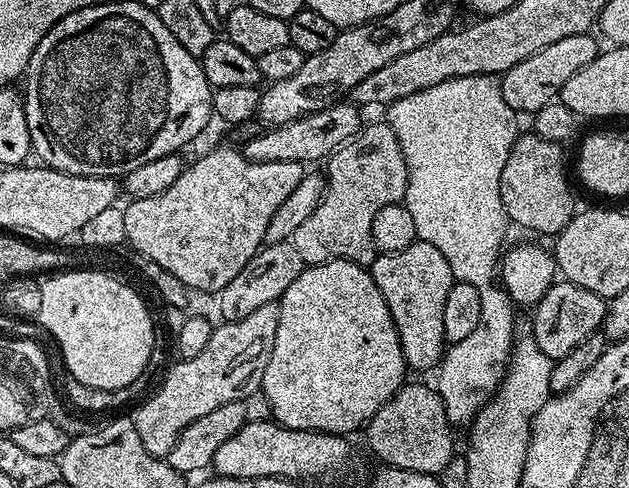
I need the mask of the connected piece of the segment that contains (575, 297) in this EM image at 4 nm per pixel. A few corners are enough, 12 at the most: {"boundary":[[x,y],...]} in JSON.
{"boundary":[[558,279],[532,309],[552,361],[602,327],[606,297]]}

